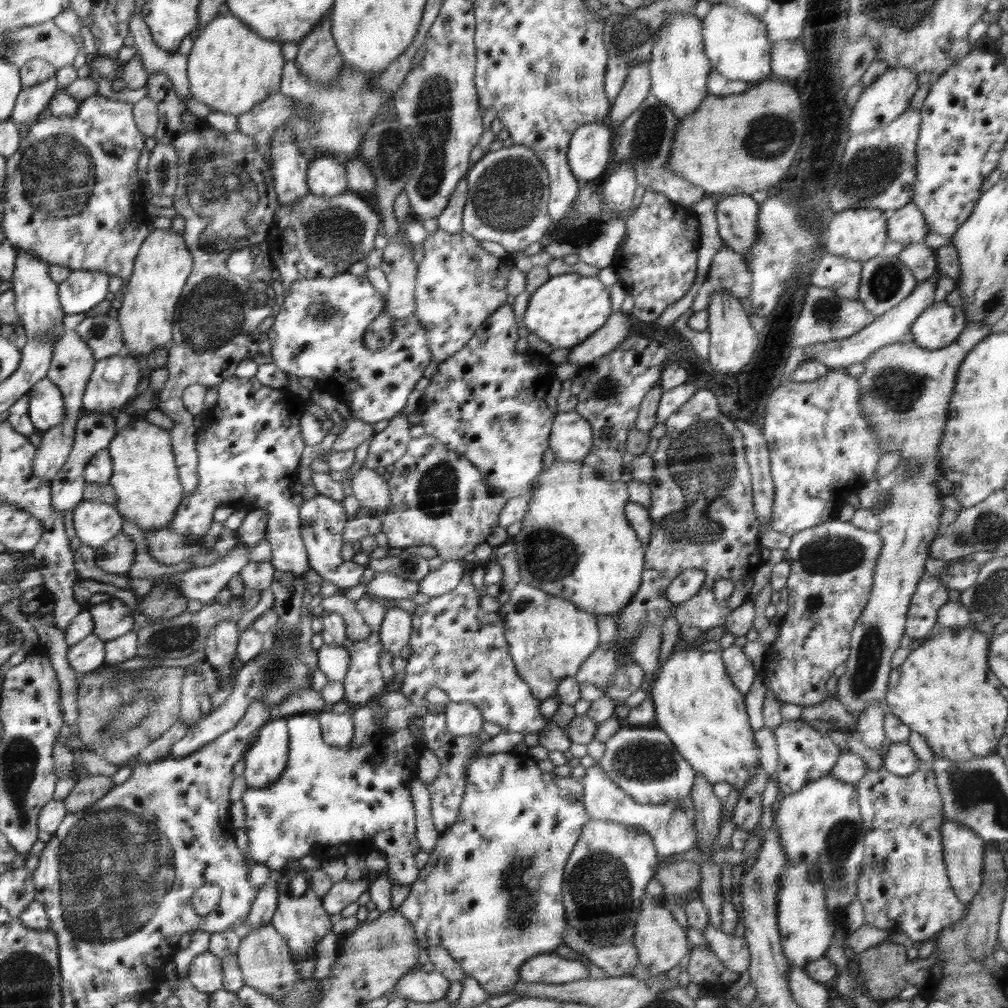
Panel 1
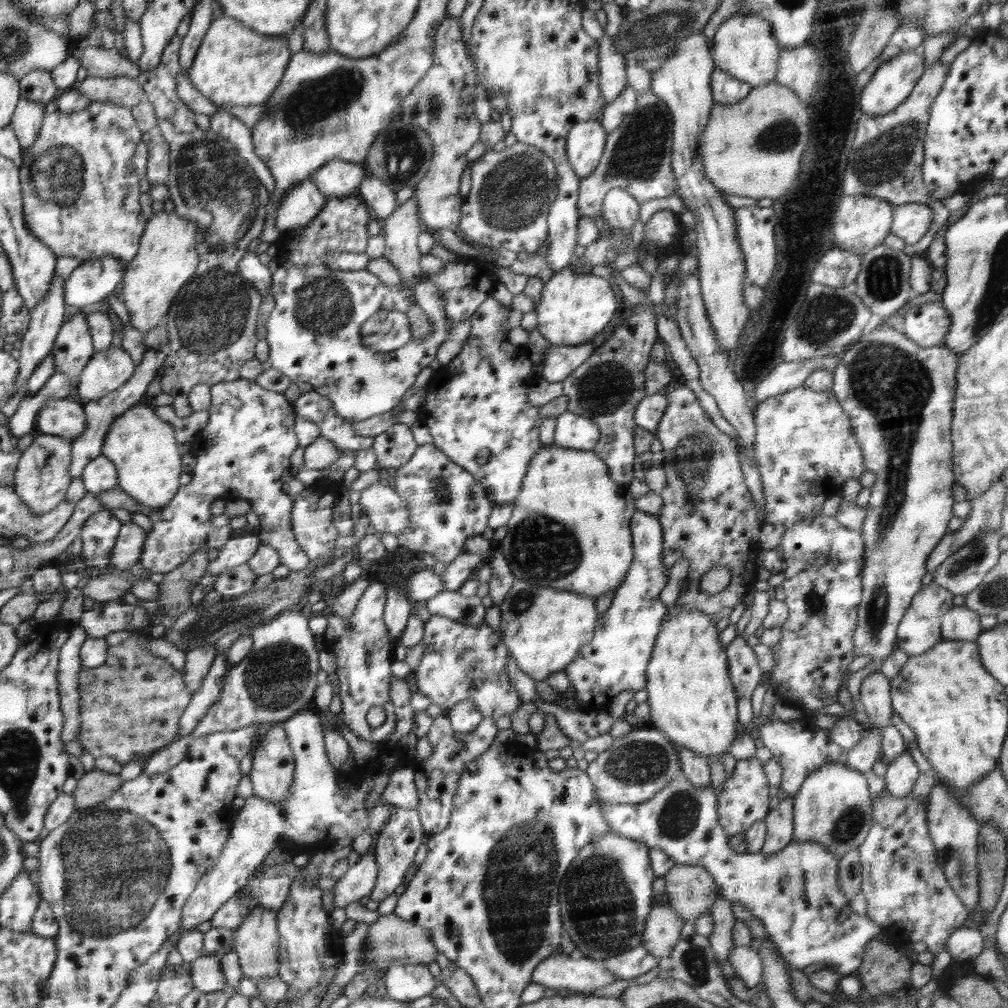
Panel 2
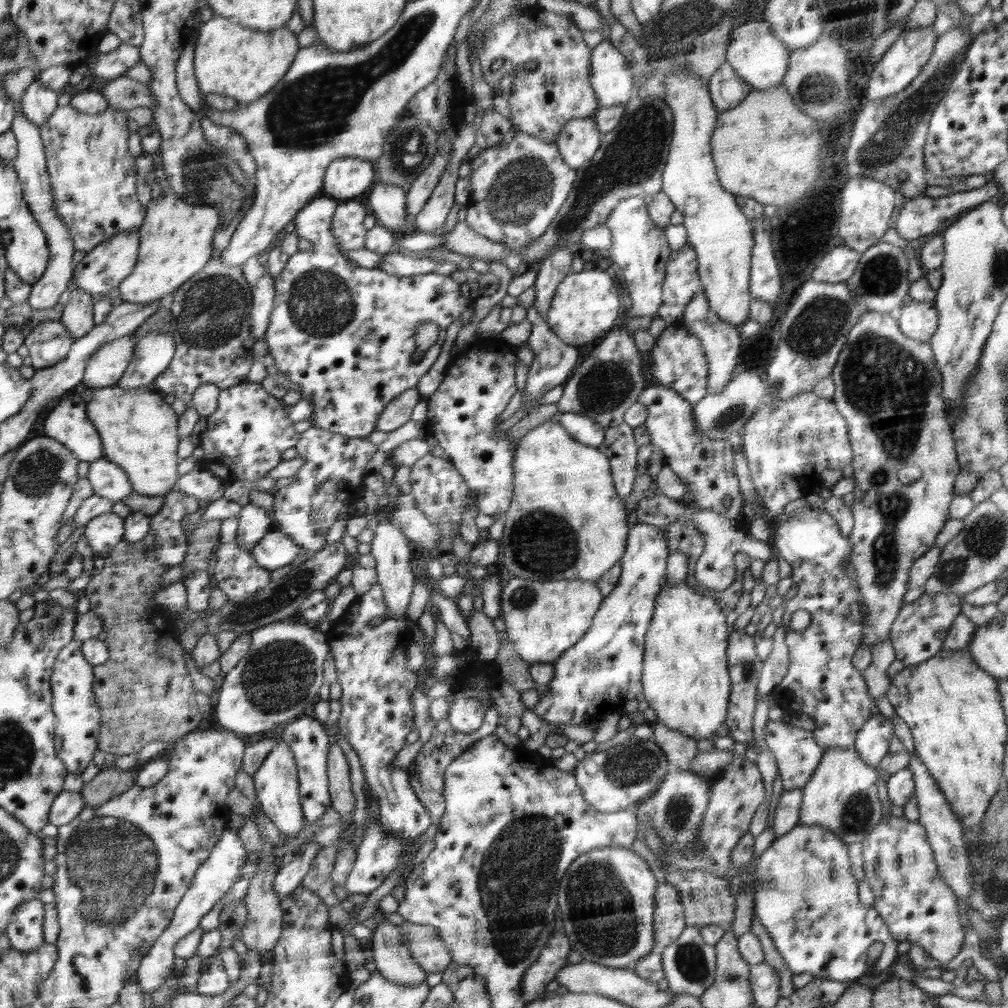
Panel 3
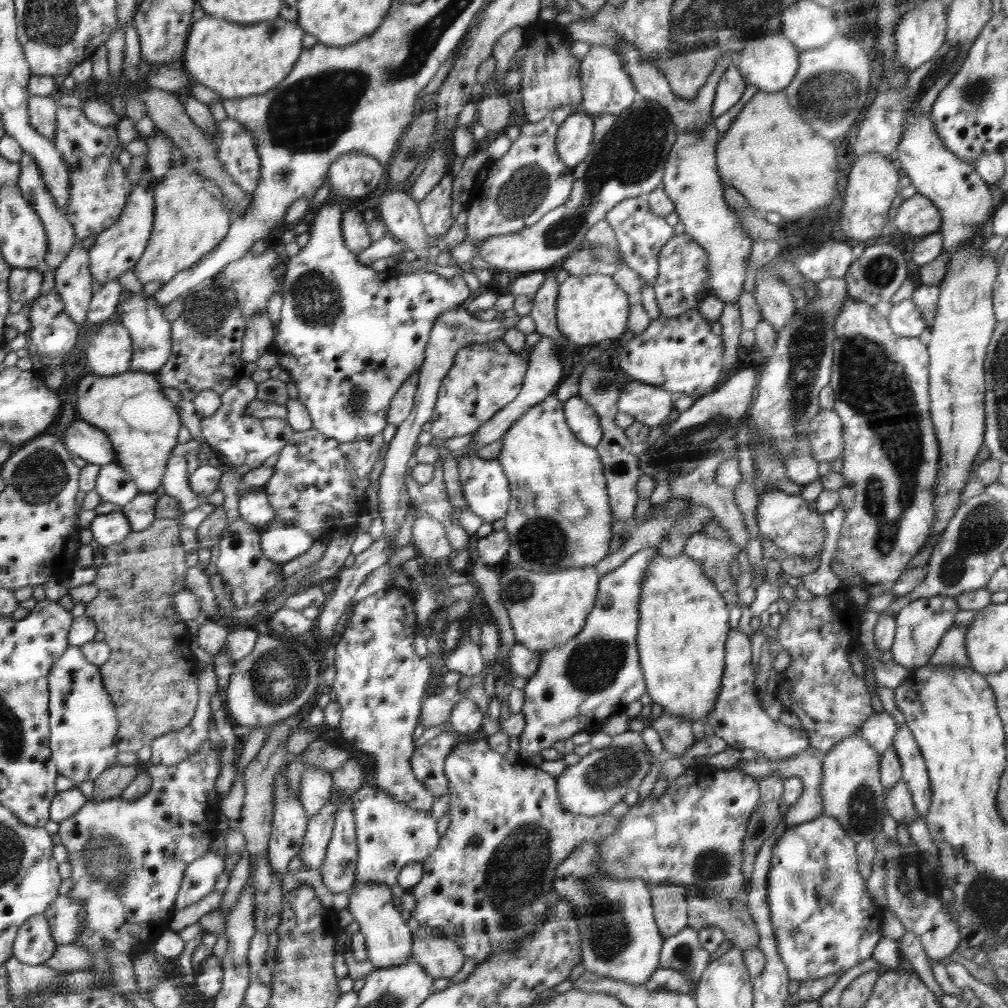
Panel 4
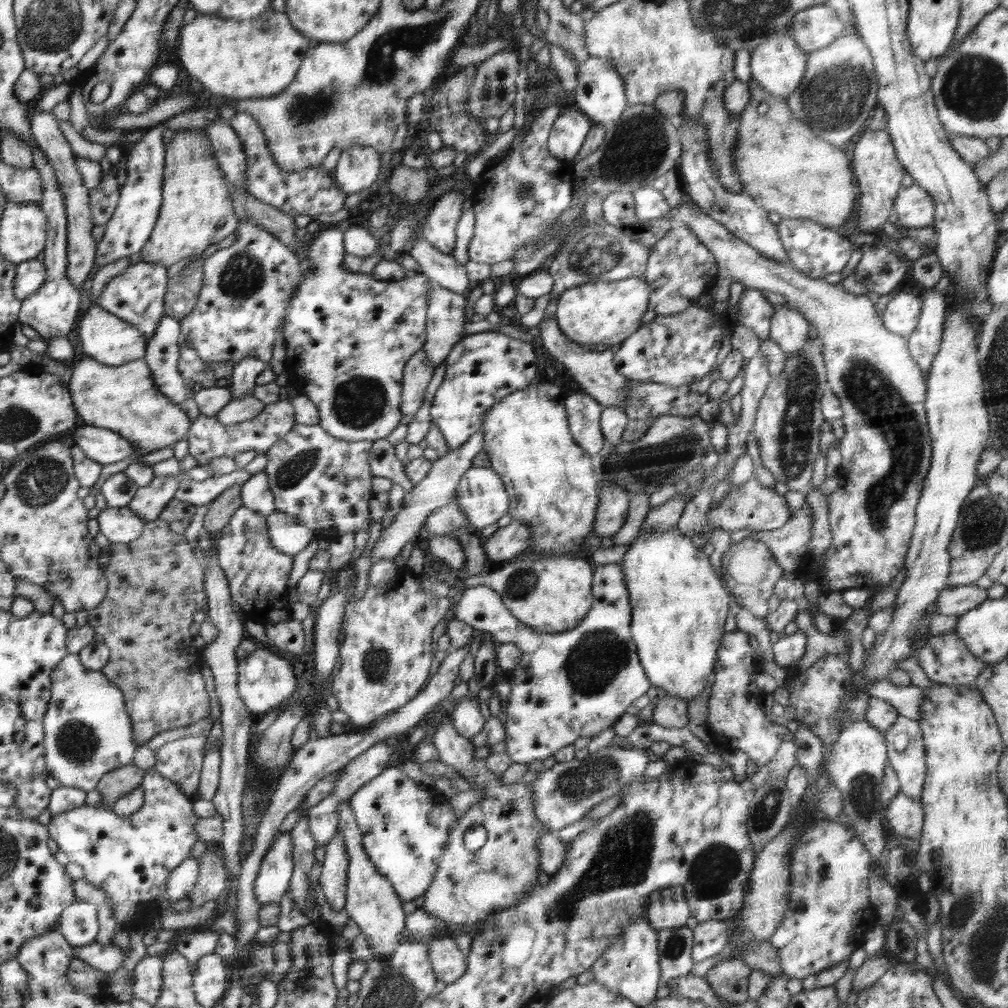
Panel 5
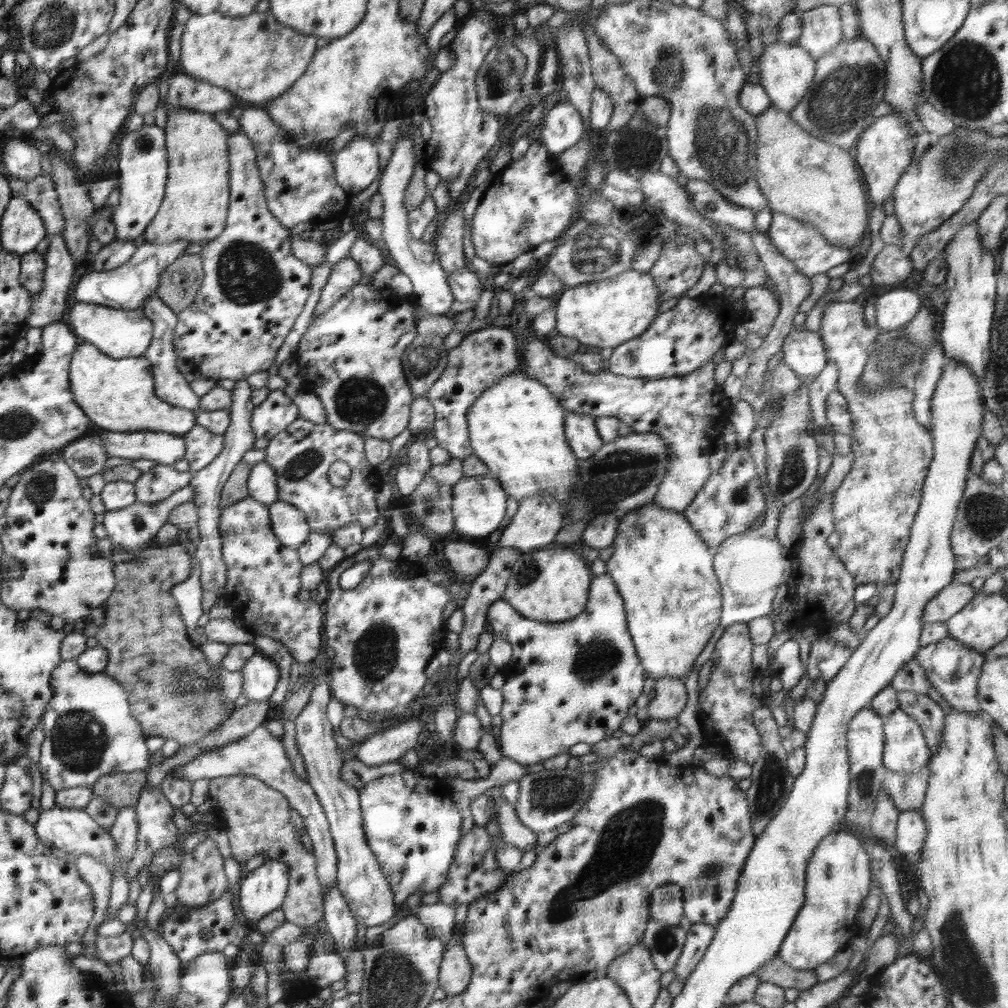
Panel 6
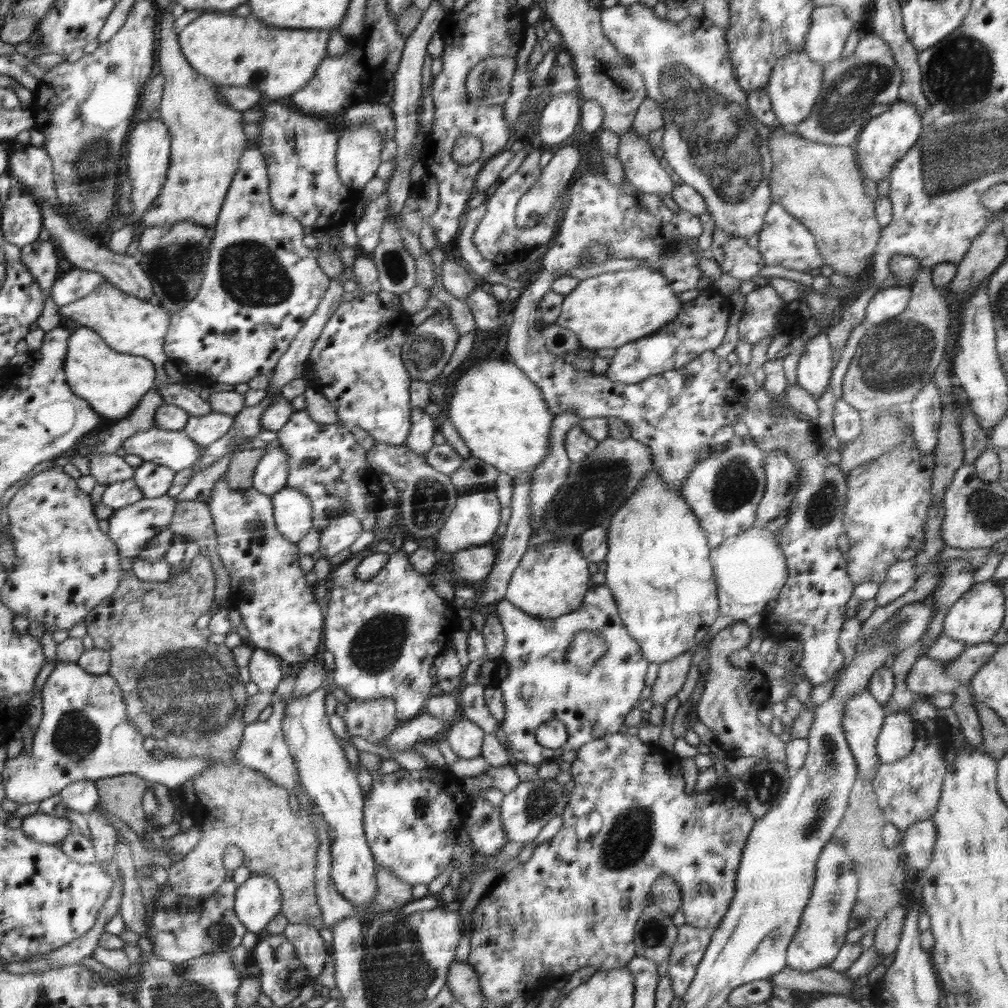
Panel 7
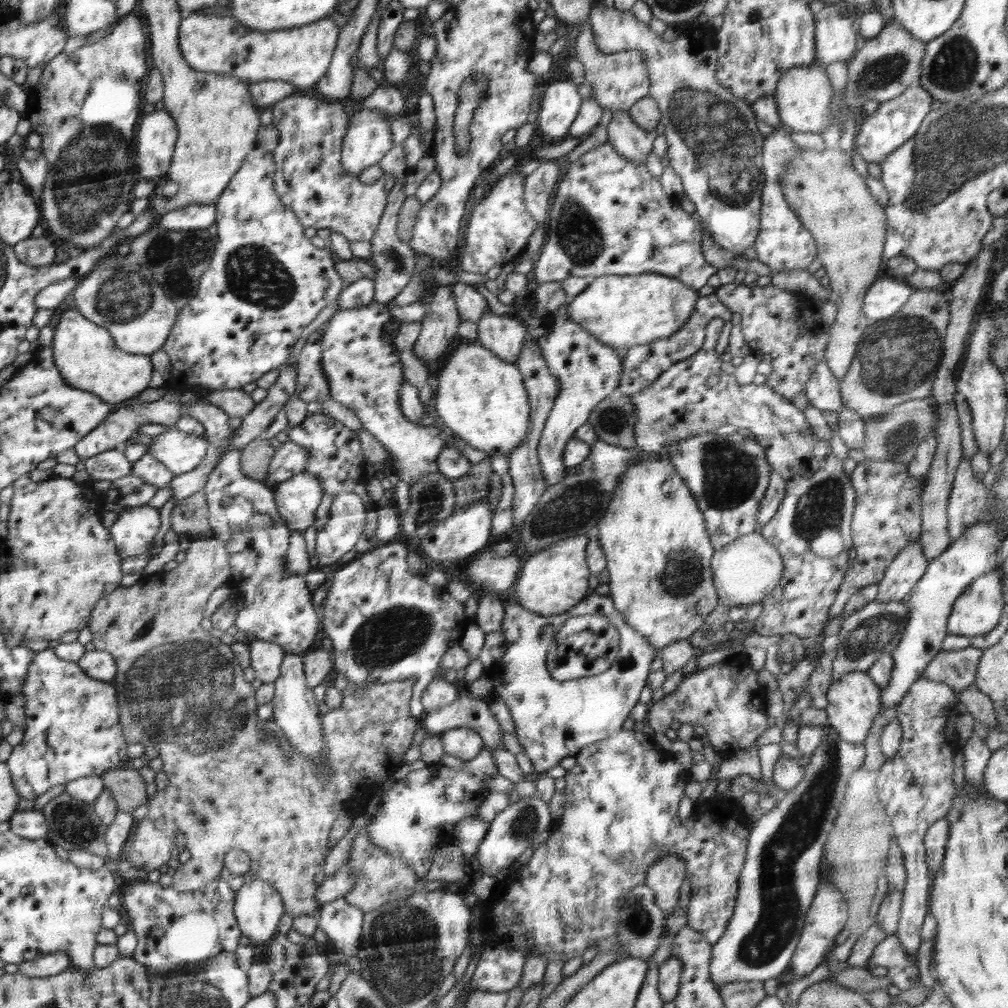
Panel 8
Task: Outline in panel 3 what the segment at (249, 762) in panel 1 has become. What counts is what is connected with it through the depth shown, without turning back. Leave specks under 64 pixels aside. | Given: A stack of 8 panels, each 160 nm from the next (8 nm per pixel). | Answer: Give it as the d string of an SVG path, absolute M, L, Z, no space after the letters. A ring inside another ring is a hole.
M278 741L274 750L268 754L262 766L258 768L253 778L253 785L264 814L270 818L272 824L284 834L285 838L292 838L303 829L302 799L299 795L298 763L290 744Z

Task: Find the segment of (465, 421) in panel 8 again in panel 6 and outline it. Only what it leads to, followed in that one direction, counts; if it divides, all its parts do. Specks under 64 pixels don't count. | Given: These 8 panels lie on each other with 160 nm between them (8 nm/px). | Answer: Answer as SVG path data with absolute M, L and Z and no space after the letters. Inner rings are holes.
M524 372L512 373L512 376L508 378L500 378L500 382L496 386L490 386L473 402L470 410L467 412L467 425L470 438L470 446L473 450L473 454L476 455L488 468L489 475L497 478L501 482L501 487L506 491L508 496L513 496L518 503L523 498L530 497L534 493L540 493L541 495L552 495L557 498L559 505L561 506L561 514L567 511L567 500L573 495L575 489L575 482L579 479L577 471L577 464L579 459L572 452L571 446L565 437L565 416L564 409L561 406L561 401L556 398L546 386L542 383L529 378Z

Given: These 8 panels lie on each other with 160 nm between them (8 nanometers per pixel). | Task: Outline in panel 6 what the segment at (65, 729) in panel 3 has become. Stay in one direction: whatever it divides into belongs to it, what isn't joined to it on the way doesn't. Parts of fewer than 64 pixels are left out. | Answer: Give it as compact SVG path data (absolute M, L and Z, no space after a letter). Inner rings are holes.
M66 660L60 662L51 672L50 686L52 687L52 698L47 706L48 714L44 714L44 720L42 722L42 725L44 725L45 739L41 745L41 755L38 766L40 772L43 774L44 780L54 788L55 792L75 786L92 787L100 777L116 773L131 773L135 770L148 771L151 768L149 762L151 754L146 747L147 736L143 734L142 724L131 715L130 699L125 687L116 681L115 678L112 678L111 675L107 675L104 672L93 673L92 671L87 671L81 667L76 660Z

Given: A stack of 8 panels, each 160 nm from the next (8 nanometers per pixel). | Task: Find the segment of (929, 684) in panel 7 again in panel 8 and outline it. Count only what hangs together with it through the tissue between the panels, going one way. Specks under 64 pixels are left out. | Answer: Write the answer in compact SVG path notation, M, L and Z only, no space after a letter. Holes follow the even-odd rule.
M972 646L961 650L941 651L924 669L922 677L934 683L944 683L956 693L973 685L984 650Z

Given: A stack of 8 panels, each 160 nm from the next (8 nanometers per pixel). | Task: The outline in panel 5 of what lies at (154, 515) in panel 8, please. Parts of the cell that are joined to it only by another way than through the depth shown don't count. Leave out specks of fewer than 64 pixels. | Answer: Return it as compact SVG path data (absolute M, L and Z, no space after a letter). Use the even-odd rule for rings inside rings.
M237 469L229 474L214 475L202 482L196 482L185 476L175 492L175 499L194 504L196 506L208 505L220 496L227 488L234 485L242 486L251 474L244 469ZM116 507L102 509L97 516L99 531L108 538L115 547L124 542L134 542L141 536L144 519L140 518L130 507Z

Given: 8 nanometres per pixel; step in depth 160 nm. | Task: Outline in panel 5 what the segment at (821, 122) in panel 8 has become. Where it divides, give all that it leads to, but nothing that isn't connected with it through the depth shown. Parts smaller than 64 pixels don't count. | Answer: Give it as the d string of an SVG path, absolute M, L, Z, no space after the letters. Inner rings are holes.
M771 34L751 51L751 77L769 94L787 100L806 72L807 55L790 34Z

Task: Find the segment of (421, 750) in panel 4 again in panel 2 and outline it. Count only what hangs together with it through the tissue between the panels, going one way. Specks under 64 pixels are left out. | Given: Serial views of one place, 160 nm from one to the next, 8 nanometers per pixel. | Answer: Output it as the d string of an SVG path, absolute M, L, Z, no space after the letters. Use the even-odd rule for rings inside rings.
M446 716L434 719L434 722L427 733L428 740L432 745L432 754L420 766L416 765L417 775L415 785L418 789L419 817L422 819L423 830L427 836L442 832L450 820L453 807L453 796L459 783L459 778L467 764L483 755L498 733L496 720L494 718L483 718L475 730L468 733L455 732Z

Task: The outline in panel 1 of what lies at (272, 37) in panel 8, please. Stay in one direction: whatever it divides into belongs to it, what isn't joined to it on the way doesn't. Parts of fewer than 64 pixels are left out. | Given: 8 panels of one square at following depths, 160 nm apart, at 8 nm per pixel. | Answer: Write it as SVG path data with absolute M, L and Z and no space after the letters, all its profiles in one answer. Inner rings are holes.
M232 13L218 14L201 31L194 35L193 47L187 56L187 75L191 87L190 97L206 104L212 111L240 115L255 109L260 102L267 100L278 92L283 78L282 50L275 40L266 40L258 36L251 27Z

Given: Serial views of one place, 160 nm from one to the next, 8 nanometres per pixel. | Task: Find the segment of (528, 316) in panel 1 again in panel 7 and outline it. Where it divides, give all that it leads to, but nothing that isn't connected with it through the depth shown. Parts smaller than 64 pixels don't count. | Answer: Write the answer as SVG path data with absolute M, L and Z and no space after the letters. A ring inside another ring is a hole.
M642 266L632 270L606 272L579 281L578 286L564 297L561 313L555 323L571 330L586 349L617 349L646 335L652 335L661 326L668 324L676 318L683 303L660 271Z

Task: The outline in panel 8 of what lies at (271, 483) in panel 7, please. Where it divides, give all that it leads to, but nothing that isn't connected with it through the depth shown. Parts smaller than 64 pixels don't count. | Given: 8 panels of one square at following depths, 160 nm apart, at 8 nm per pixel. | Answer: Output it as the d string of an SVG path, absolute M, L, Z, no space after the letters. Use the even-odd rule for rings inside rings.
M292 441L284 442L280 447L275 449L274 456L270 461L267 478L263 481L274 481L280 484L295 474L305 470L309 454L303 446Z

